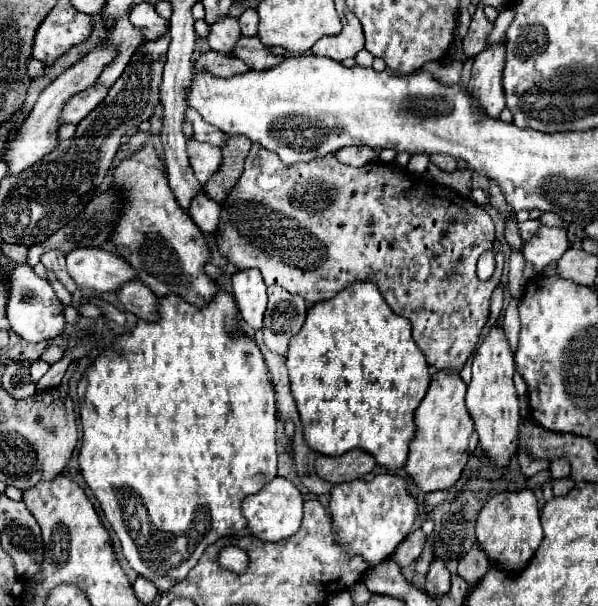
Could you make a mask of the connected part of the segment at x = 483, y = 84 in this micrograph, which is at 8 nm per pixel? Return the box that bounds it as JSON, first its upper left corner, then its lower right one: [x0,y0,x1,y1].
[467,45,505,119]

